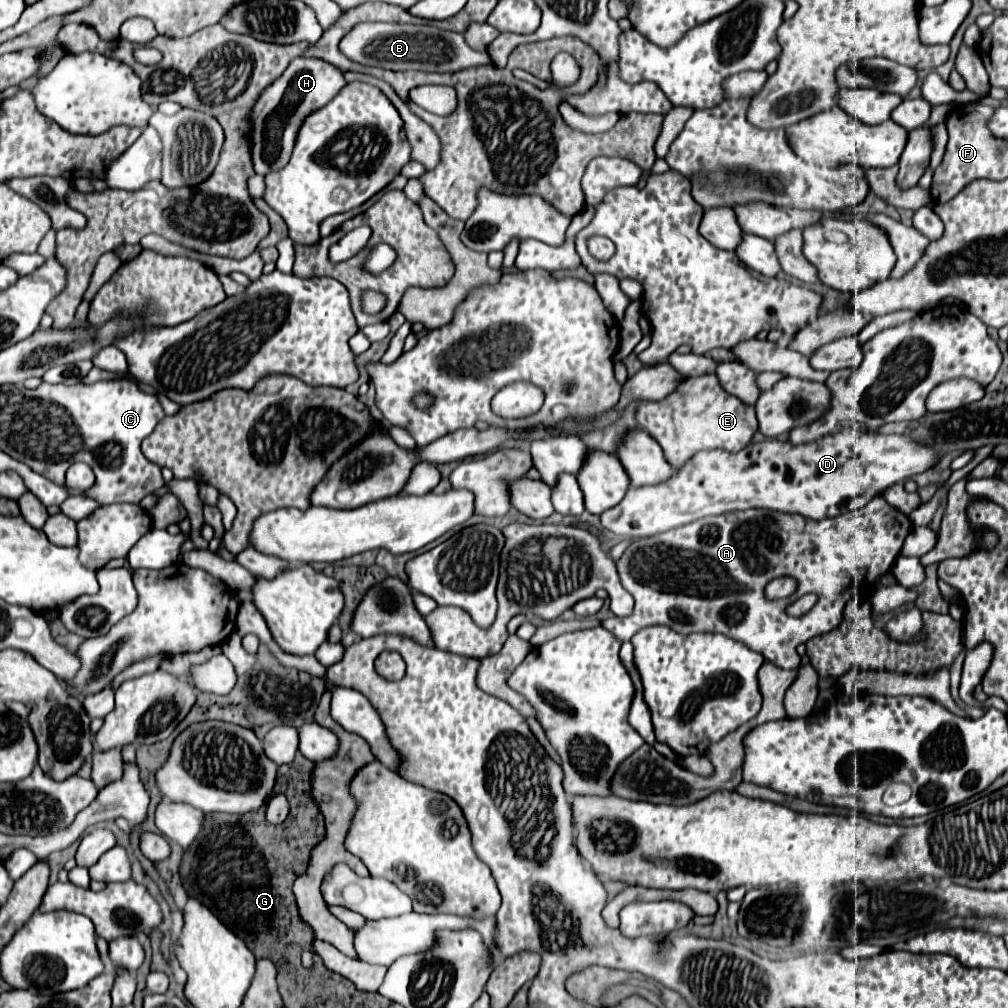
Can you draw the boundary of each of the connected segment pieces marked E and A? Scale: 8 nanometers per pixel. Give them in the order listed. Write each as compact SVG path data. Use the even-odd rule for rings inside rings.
M715 374L685 378L675 392L671 392L667 398L659 402L643 400L635 410L635 420L645 432L649 432L661 444L665 460L673 468L681 468L697 450L743 450L757 432L755 406L747 406L737 396L727 394L719 386Z
M883 496L873 498L865 508L857 512L847 512L847 514L825 518L825 520L809 520L809 518L801 518L799 514L781 514L781 512L759 510L759 508L701 518L693 524L685 524L657 536L641 538L623 552L623 556L615 564L617 564L617 572L619 572L623 588L635 600L635 608L625 618L611 616L601 620L601 626L609 630L619 642L631 640L631 636L637 634L641 628L647 628L653 624L669 626L679 634L719 632L737 642L743 642L745 646L763 654L765 660L773 662L779 668L797 670L801 658L797 656L795 648L801 642L807 642L813 636L831 632L833 628L839 626L847 600L853 598L853 594L849 596L849 588L867 590L867 596L875 592L877 578L889 572L889 568L893 566L895 558L901 552L901 544L905 540L905 534L909 534L909 530L911 530L909 518L901 514L899 510L895 510L893 506L889 506ZM783 576L795 578L797 590L787 598L767 600L765 586L771 580L783 578ZM807 592L819 596L813 610L809 610L801 618L787 616L785 608Z

